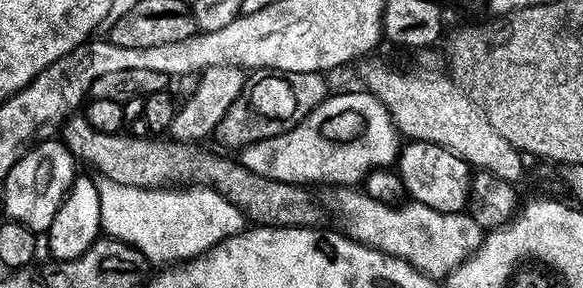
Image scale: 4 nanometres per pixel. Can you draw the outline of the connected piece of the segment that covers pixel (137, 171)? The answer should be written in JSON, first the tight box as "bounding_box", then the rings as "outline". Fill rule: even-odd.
{"bounding_box":[62,113,321,229],"outline":[[[80,113],[73,115],[62,128],[62,142],[71,155],[83,166],[85,163],[93,167],[96,175],[110,177],[110,181],[118,185],[158,191],[180,189],[195,181],[220,192],[244,214],[249,224],[256,227],[316,229],[321,226],[320,209],[306,197],[303,186],[279,183],[276,179],[254,173],[243,164],[235,164],[220,155],[203,155],[199,146],[190,143],[159,143],[156,139],[127,139],[126,136],[124,133],[107,135]]]}

